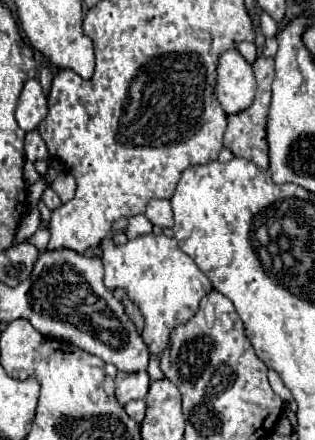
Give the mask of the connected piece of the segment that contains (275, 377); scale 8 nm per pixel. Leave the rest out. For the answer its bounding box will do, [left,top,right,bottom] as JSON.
[269,370,291,402]

